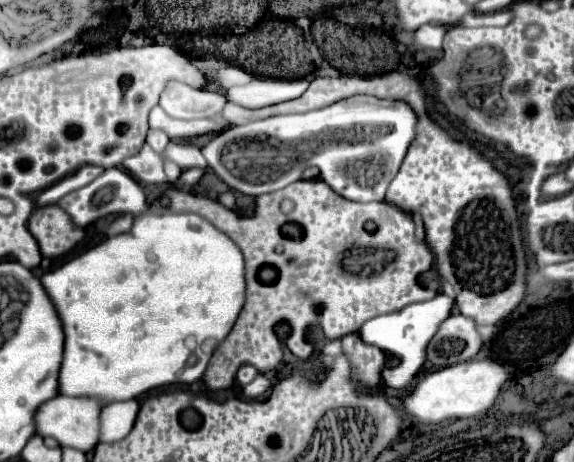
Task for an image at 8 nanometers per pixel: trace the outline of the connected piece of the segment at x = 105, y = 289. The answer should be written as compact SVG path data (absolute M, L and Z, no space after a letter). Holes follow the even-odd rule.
M118 167L104 169L92 183L62 197L58 205L80 227L110 214L134 213L136 217L130 231L134 239L124 239L124 233L116 235L116 239L88 249L78 259L70 259L40 279L64 327L64 359L58 375L58 393L94 397L106 405L134 399L160 385L198 381L210 359L210 353L202 351L200 345L206 339L224 339L244 305L244 257L236 243L194 213L150 215L140 183ZM88 205L92 205L92 211L84 211Z

